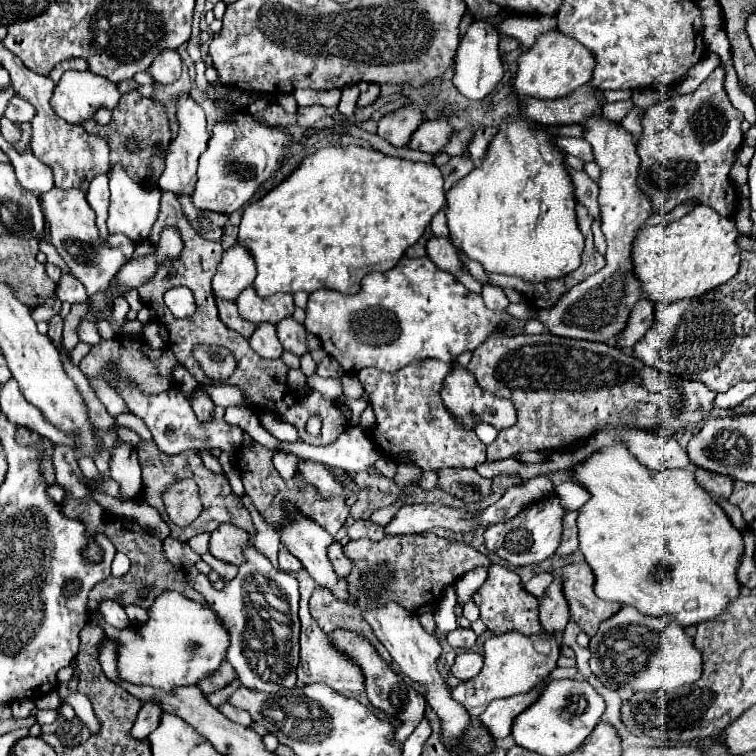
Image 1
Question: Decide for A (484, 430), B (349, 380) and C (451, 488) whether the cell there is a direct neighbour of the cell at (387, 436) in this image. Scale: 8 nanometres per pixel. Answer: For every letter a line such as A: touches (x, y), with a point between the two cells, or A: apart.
A: touches (479, 437)
B: touches (361, 383)
C: touches (456, 466)

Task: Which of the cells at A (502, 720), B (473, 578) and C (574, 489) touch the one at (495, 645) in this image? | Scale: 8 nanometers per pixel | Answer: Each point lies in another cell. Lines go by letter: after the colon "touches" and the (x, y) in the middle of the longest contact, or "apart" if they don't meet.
A: touches (507, 697)
B: apart
C: apart

